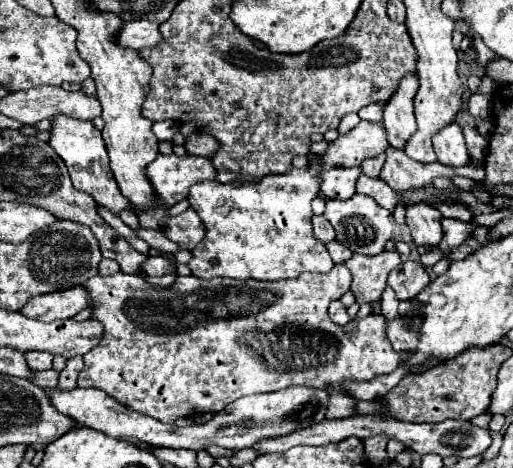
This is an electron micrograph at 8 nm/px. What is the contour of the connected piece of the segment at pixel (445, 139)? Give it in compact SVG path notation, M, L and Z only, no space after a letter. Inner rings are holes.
M452 121L450 125L444 125L438 133L432 137L434 151L438 155L438 161L444 165L466 165L468 163L468 149L462 135L462 125L458 121Z

